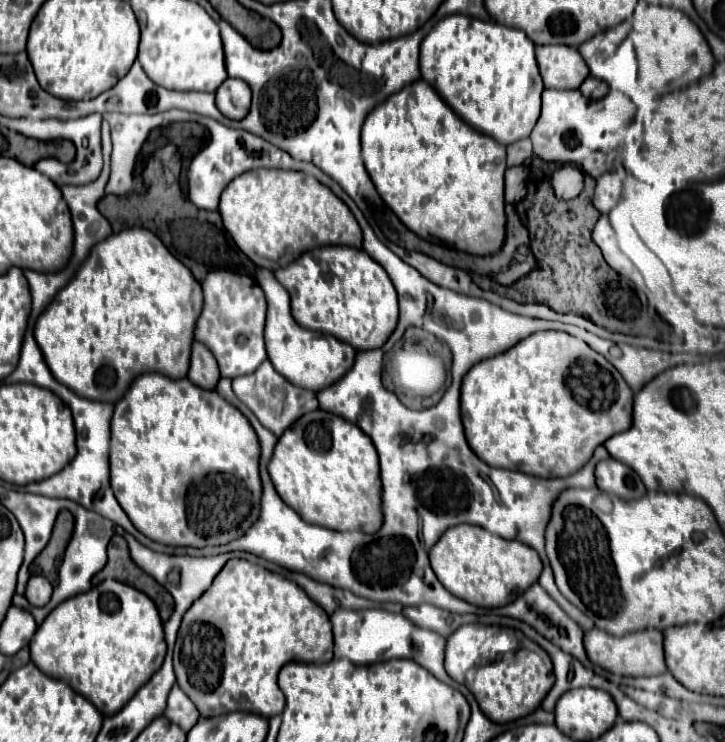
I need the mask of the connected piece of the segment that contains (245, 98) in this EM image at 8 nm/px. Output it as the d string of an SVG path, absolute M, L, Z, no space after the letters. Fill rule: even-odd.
M228 78L216 90L216 106L230 120L242 120L250 110L250 86L242 80Z

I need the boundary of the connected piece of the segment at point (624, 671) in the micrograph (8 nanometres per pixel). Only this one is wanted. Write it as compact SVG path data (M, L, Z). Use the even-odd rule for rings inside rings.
M594 628L584 634L584 648L592 664L618 676L634 676L634 678L660 676L668 670L664 662L664 634L660 630L642 630L636 634L626 634L622 638L616 638Z

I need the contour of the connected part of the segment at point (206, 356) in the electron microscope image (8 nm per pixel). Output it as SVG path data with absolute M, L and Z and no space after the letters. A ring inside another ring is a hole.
M194 342L194 346L192 346L192 362L190 362L188 380L204 390L214 390L216 382L220 380L220 370L218 370L216 358L200 342Z

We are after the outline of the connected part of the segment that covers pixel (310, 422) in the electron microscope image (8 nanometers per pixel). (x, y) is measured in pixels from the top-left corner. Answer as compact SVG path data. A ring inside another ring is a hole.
M314 410L304 414L298 422L294 422L278 440L274 456L268 464L268 472L276 486L280 498L292 506L300 518L336 530L336 532L352 532L360 530L364 534L374 534L382 526L382 482L380 482L380 468L378 468L378 454L372 440L354 424L346 422L344 418Z

